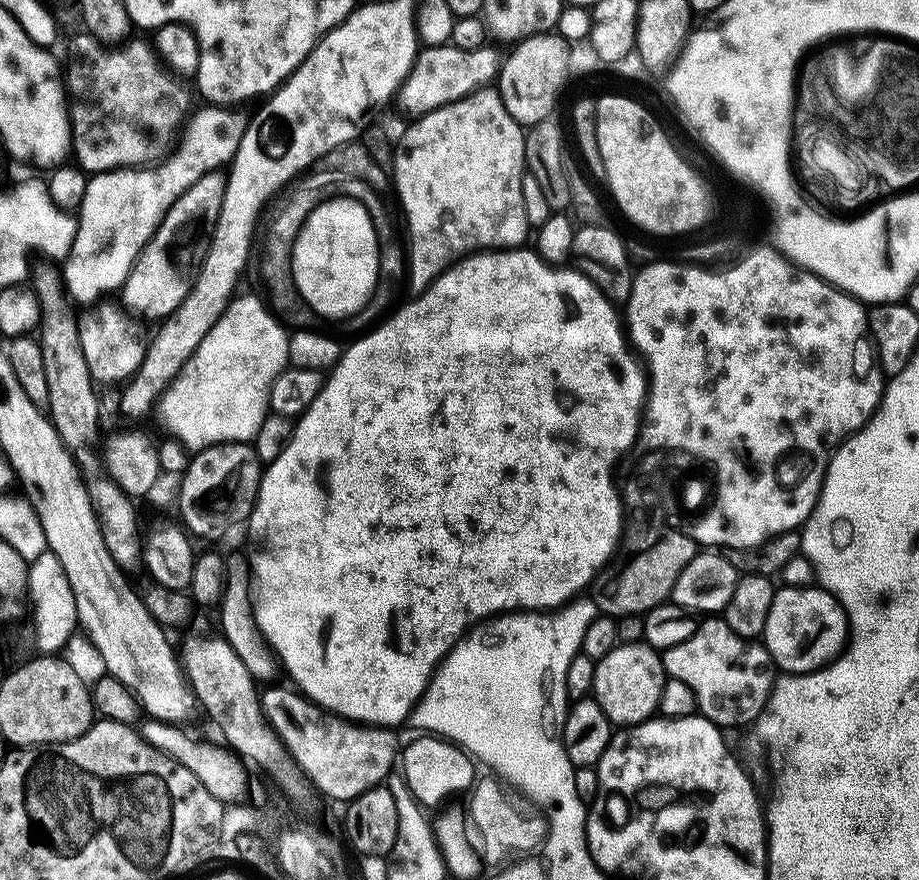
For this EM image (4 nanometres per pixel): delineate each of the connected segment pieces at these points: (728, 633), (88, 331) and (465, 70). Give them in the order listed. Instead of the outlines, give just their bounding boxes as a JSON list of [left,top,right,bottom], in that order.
[[663,618,774,729],[79,302,146,385],[398,42,501,117]]

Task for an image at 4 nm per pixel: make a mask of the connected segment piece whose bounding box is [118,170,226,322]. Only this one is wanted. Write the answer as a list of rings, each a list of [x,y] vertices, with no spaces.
[[[223,171],[207,172],[194,182],[194,186],[190,186],[190,190],[186,190],[186,194],[176,199],[174,206],[170,206],[158,230],[138,254],[124,287],[119,289],[118,296],[124,299],[123,307],[133,317],[145,316],[148,320],[159,322],[178,310],[186,294],[190,294],[212,241],[212,231],[222,210],[225,187]]]

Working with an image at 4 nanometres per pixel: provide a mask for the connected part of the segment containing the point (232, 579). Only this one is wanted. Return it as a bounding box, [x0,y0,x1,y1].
[218,551,278,682]

